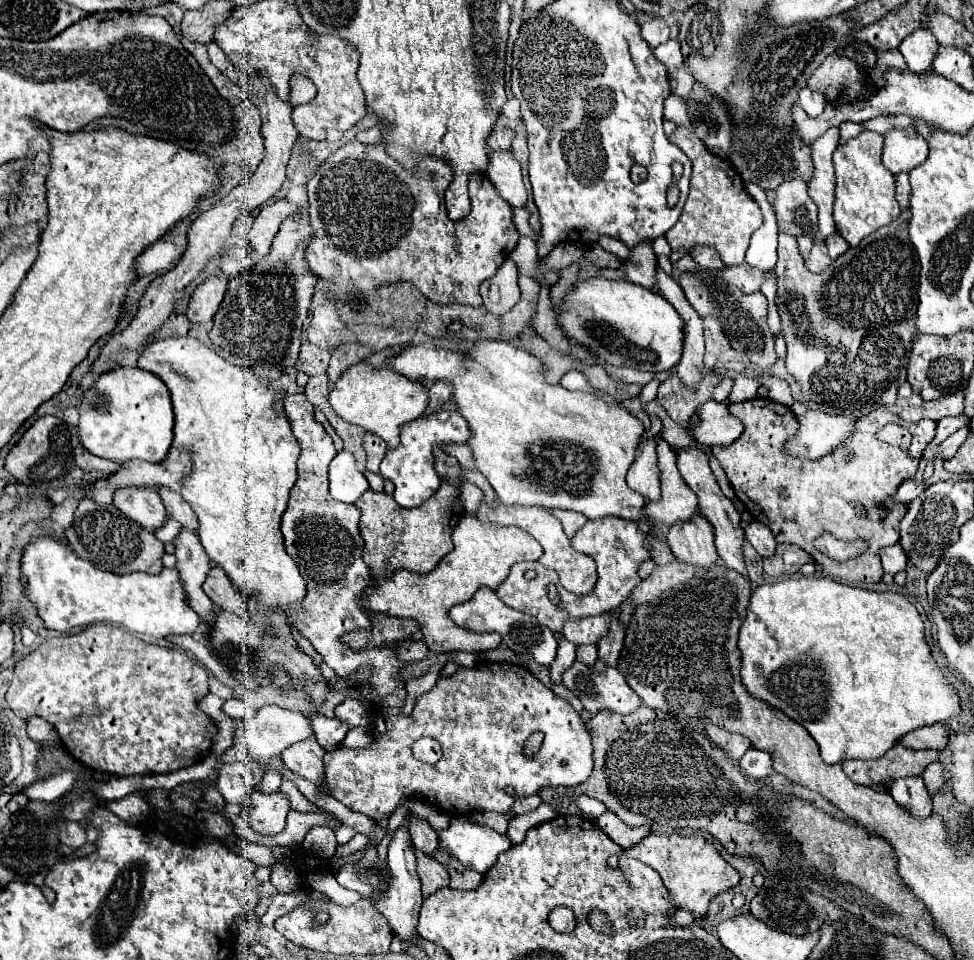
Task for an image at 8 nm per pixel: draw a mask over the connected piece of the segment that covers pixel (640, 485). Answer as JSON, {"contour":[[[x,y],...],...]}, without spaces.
{"contour":[[[649,438],[643,444],[641,454],[635,458],[627,472],[627,484],[631,490],[641,492],[647,500],[661,500],[661,470],[657,464],[657,438]]]}

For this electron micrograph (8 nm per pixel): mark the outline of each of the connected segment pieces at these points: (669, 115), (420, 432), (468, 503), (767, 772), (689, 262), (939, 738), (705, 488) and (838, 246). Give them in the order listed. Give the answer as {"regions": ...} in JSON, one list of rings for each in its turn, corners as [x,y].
{"regions":[[[[671,94],[667,100],[665,100],[665,108],[663,108],[663,114],[667,120],[679,124],[679,126],[685,126],[685,128],[691,128],[691,122],[689,122],[689,116],[687,116],[687,106],[683,104],[683,100],[675,94]]],[[[441,410],[437,414],[423,416],[403,424],[399,440],[401,444],[397,448],[387,450],[387,456],[381,462],[381,474],[395,484],[395,492],[393,492],[395,502],[405,508],[415,508],[421,506],[429,496],[433,496],[441,484],[441,478],[437,476],[433,466],[433,452],[431,452],[433,444],[443,446],[445,442],[467,442],[469,428],[459,412]]],[[[465,482],[461,486],[461,502],[463,502],[467,514],[475,514],[477,512],[477,506],[479,506],[481,498],[483,498],[483,492],[475,484]]],[[[749,748],[743,754],[743,758],[739,760],[739,768],[743,770],[743,774],[747,774],[751,778],[757,778],[757,780],[765,780],[775,772],[771,756],[767,752],[755,750],[755,748]]],[[[682,257],[681,259],[674,265],[673,277],[675,279],[678,279],[685,272],[693,272],[698,268],[698,265],[691,257]]],[[[927,726],[927,728],[917,728],[915,732],[909,732],[905,734],[897,744],[901,746],[907,746],[907,748],[915,748],[915,750],[943,750],[945,744],[947,744],[947,734],[949,734],[949,728],[945,726]]],[[[683,448],[683,450],[677,452],[677,468],[679,468],[681,476],[685,478],[687,486],[697,494],[699,506],[701,506],[701,516],[707,518],[709,524],[715,528],[715,546],[717,546],[717,552],[719,552],[721,560],[729,568],[741,572],[747,578],[745,562],[743,562],[743,554],[741,554],[741,544],[745,540],[745,532],[739,526],[739,512],[735,510],[733,502],[729,498],[725,498],[723,492],[719,490],[719,486],[717,486],[717,482],[713,478],[713,472],[709,468],[707,456],[701,450],[695,450],[695,448]]],[[[833,232],[829,238],[827,238],[827,250],[829,250],[829,254],[831,254],[831,260],[835,260],[837,256],[841,256],[847,248],[849,248],[849,244],[837,234],[837,232]]]]}

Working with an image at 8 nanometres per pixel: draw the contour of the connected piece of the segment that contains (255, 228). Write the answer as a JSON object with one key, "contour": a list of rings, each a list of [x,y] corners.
{"contour":[[[275,200],[273,204],[261,208],[249,232],[249,244],[253,246],[253,250],[259,256],[267,256],[271,242],[279,232],[279,226],[287,220],[287,216],[295,216],[295,214],[299,214],[299,208],[289,204],[287,200]]]}

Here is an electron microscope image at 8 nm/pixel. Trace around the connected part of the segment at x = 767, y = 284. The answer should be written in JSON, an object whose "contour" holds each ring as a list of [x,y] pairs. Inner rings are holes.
{"contour":[[[767,272],[765,280],[763,280],[763,286],[761,286],[761,292],[767,296],[769,302],[775,302],[775,296],[777,296],[777,274],[775,272]]]}

